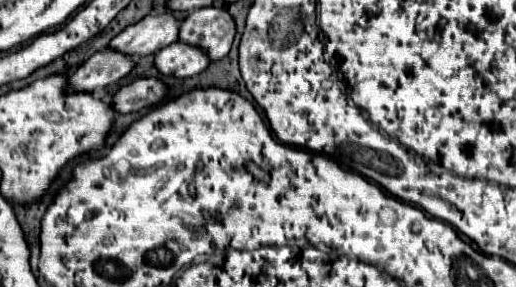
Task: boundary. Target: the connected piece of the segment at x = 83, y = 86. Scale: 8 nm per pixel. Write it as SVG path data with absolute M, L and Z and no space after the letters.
M103 50L93 54L85 64L81 64L69 78L65 92L95 92L121 80L133 68L133 60L115 50Z

